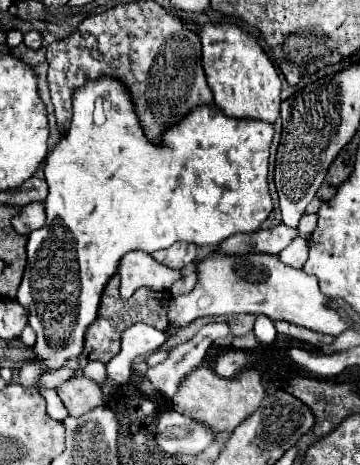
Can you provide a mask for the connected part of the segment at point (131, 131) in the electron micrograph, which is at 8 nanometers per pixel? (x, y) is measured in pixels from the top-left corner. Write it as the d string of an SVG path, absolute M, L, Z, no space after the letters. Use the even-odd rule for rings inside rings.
M99 78L93 82L87 82L83 88L75 90L73 94L73 122L69 126L69 130L61 136L59 144L55 146L53 152L49 152L47 156L47 166L45 166L45 180L49 184L49 196L45 202L45 212L47 212L47 224L39 230L33 230L27 238L27 268L25 268L25 276L23 282L19 286L19 296L17 302L29 312L29 326L35 330L37 340L33 344L33 352L35 358L31 362L25 362L19 370L19 384L25 388L35 388L39 390L39 394L45 398L47 402L47 414L53 420L63 420L67 416L67 410L63 406L63 402L59 400L55 390L47 390L41 386L41 376L45 372L53 372L65 366L67 360L77 358L83 350L83 336L85 330L89 328L89 324L97 318L97 310L99 310L99 300L103 294L105 284L109 282L109 278L117 272L119 260L125 252L131 250L143 250L153 254L155 250L163 250L169 248L171 244L175 244L177 240L185 240L185 242L193 242L197 246L219 246L225 238L239 234L239 232L257 232L259 226L269 218L271 210L273 210L273 202L271 202L271 194L269 194L269 186L267 186L267 175L269 166L269 146L273 140L273 124L269 122L261 122L261 120L235 120L235 118L227 118L217 106L197 106L189 116L185 116L177 126L169 128L163 134L163 144L157 146L153 142L149 142L145 138L145 134L141 132L139 126L139 118L133 110L133 102L129 98L129 92L125 90L125 86L121 86L121 82L117 82L115 78Z

